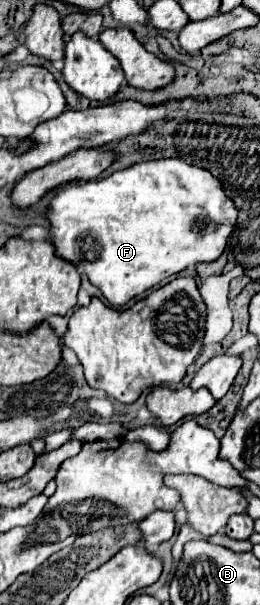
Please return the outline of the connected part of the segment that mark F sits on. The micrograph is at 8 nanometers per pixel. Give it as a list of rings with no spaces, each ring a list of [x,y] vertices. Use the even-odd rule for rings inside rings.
[[[158,159],[136,163],[102,181],[66,185],[52,199],[48,217],[52,221],[52,243],[56,255],[80,267],[88,279],[100,287],[110,305],[120,307],[142,291],[180,273],[188,265],[218,259],[236,227],[238,209],[232,199],[224,195],[220,179],[208,169],[188,165],[180,159]]]

